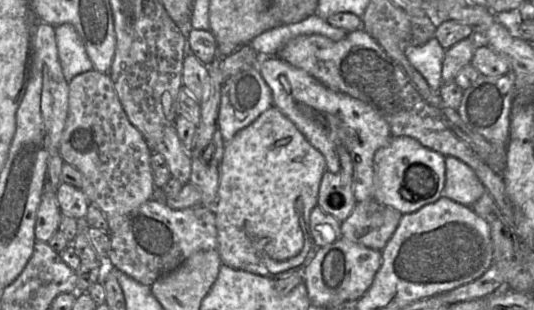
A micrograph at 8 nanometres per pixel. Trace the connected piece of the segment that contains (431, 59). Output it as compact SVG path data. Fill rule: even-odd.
M432 38L421 46L406 49L404 53L410 65L426 80L432 90L438 92L443 85L441 71L445 53L438 40Z

